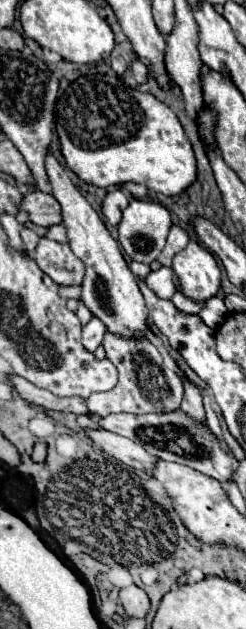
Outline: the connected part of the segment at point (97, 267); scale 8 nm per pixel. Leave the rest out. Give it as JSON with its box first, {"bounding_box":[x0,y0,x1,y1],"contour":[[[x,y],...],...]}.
{"bounding_box":[45,152,147,334],"contour":[[[47,152],[45,156],[45,168],[53,186],[53,196],[63,208],[63,222],[67,226],[69,246],[85,264],[81,302],[91,310],[93,316],[97,316],[107,326],[107,330],[117,330],[117,334],[147,334],[147,306],[137,286],[137,278],[133,276],[125,258],[121,256],[119,242],[111,238],[109,230],[99,220],[95,208],[73,186],[65,168],[57,162],[57,158],[51,152]]]}

